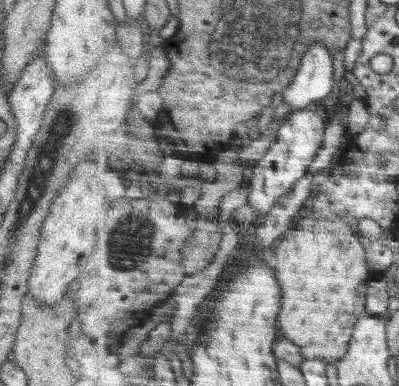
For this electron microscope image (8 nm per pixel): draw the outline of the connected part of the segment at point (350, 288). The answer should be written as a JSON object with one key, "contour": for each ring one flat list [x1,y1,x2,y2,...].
{"contour":[[311,214,294,228,298,230,289,231,275,252,275,271,282,278,282,290,286,290,286,306,282,308,280,322,282,332,302,346,306,358,326,358,332,364,340,364,350,352,354,326,366,312,370,278,366,244,362,244,344,217,328,219]]}

